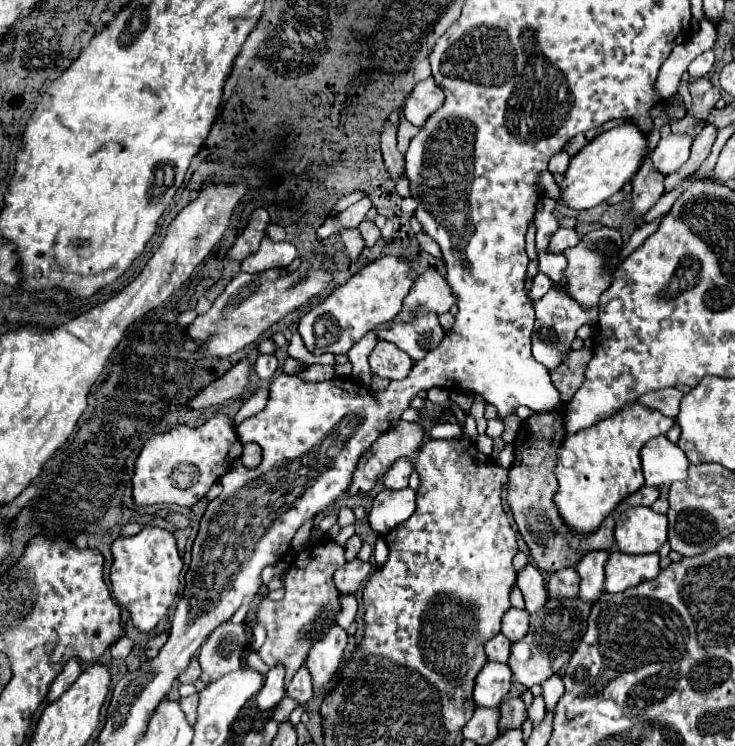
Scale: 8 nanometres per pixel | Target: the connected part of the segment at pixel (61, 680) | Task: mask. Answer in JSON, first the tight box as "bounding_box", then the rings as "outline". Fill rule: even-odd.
{"bounding_box":[45,660,81,702],"outline":[[[71,660],[71,662],[67,662],[67,666],[63,668],[63,672],[53,680],[53,684],[49,686],[49,692],[47,692],[47,696],[45,696],[45,702],[55,702],[75,680],[77,680],[77,676],[81,674],[81,662],[79,660]]]}

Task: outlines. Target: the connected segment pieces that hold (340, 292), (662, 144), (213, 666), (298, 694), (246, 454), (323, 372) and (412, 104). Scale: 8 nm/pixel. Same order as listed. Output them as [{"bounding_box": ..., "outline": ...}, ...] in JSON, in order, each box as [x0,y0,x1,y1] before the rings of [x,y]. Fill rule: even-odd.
[{"bounding_box":[299,256,413,356],"outline":[[[383,256],[373,264],[367,264],[347,284],[333,290],[323,304],[317,304],[299,320],[299,334],[307,350],[315,356],[321,354],[347,354],[349,348],[361,340],[367,330],[373,330],[385,322],[391,322],[403,306],[413,280],[409,278],[411,264],[397,256]]]},{"bounding_box":[651,126,697,174],"outline":[[[691,126],[687,132],[681,134],[669,134],[659,140],[657,148],[651,154],[651,160],[657,170],[663,174],[675,172],[679,166],[683,166],[689,158],[691,144],[697,136],[697,126]]]},{"bounding_box":[199,622,247,684],"outline":[[[225,622],[217,626],[199,650],[199,664],[203,668],[199,680],[209,684],[227,672],[241,668],[241,652],[245,646],[247,638],[241,624]]]},{"bounding_box":[287,664,313,704],"outline":[[[303,664],[301,670],[293,676],[293,680],[289,682],[287,686],[287,696],[299,700],[299,704],[305,704],[313,694],[313,688],[311,688],[311,674],[307,670],[307,666]]]},{"bounding_box":[239,443,262,469],"outline":[[[257,443],[244,444],[243,452],[239,459],[245,467],[254,469],[262,461],[262,450]]]},{"bounding_box":[297,366,329,382],"outline":[[[307,366],[297,376],[305,382],[323,382],[329,380],[329,366]]]},{"bounding_box":[403,78,443,128],"outline":[[[427,78],[423,82],[417,82],[411,90],[411,96],[403,108],[403,116],[419,128],[425,124],[429,114],[433,114],[443,104],[443,100],[443,90],[433,82],[433,78]]]}]

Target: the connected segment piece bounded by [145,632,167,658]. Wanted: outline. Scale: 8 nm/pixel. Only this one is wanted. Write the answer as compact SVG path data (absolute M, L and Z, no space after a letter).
M165 632L153 636L153 638L147 642L147 646L145 646L145 656L147 656L147 658L153 658L153 656L161 650L161 646L163 646L165 642L167 642L167 634L165 634Z

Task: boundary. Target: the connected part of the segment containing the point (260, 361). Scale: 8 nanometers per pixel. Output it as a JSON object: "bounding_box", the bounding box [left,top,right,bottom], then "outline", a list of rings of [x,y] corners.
{"bounding_box":[255,354,279,380],"outline":[[[261,354],[255,362],[255,374],[261,378],[261,380],[271,380],[277,372],[279,364],[277,364],[277,358],[273,354]]]}

